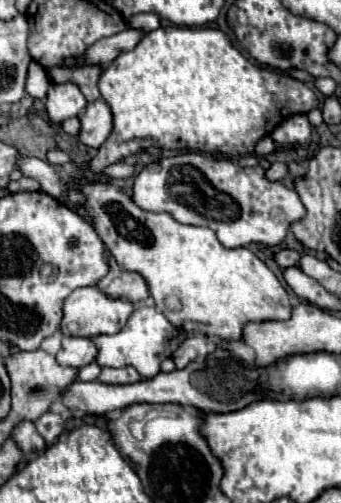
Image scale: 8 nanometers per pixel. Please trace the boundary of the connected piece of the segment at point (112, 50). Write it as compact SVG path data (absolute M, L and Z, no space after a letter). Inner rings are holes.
M127 27L125 31L99 39L93 47L89 47L89 51L85 53L85 59L81 59L83 63L101 63L101 67L107 67L119 53L133 49L141 39L143 39L145 31L141 29L133 29Z

